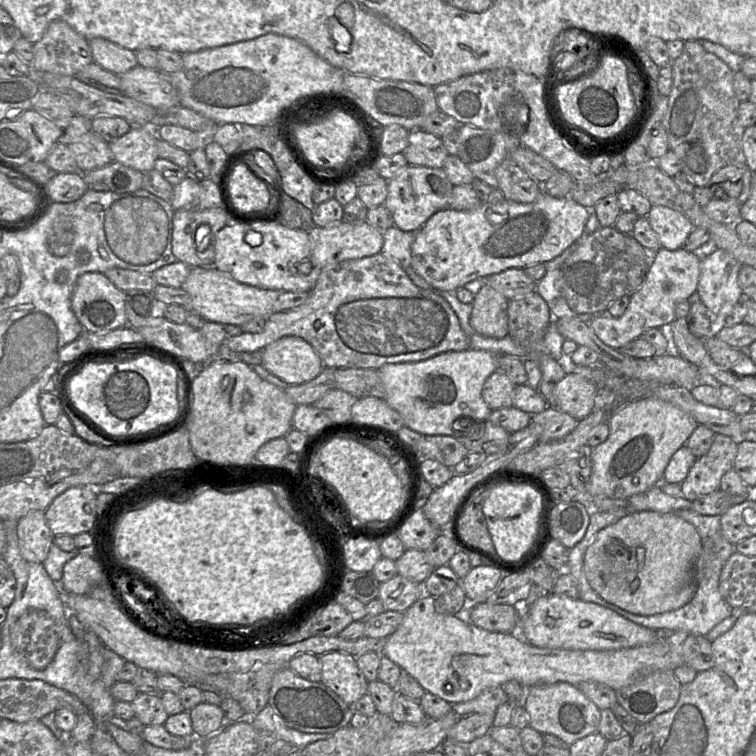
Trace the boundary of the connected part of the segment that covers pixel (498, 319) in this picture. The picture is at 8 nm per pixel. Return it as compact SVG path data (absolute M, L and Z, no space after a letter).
M488 284L475 294L470 324L473 329L486 337L504 338L509 333L509 300Z

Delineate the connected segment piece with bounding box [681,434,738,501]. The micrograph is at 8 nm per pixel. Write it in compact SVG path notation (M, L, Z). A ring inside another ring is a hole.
M716 434L707 454L696 459L681 483L682 497L693 501L717 491L723 475L733 469L738 441Z

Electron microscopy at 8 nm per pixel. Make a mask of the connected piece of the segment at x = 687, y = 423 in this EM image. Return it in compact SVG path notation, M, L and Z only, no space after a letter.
M645 397L620 404L608 418L609 436L592 450L592 471L586 496L628 499L644 493L663 481L664 471L673 454L683 447L699 425L679 407L656 397Z

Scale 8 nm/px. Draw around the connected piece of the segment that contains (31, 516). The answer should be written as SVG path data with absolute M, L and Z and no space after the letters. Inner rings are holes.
M42 510L28 513L17 522L17 536L22 557L29 562L43 563L54 542Z

